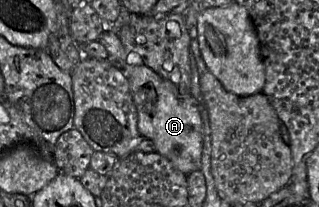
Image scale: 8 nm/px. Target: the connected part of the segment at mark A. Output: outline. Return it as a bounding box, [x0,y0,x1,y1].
[97,29,203,176]

